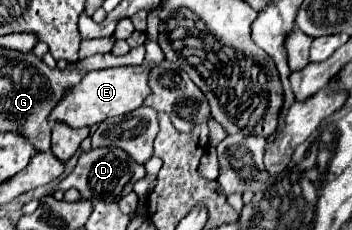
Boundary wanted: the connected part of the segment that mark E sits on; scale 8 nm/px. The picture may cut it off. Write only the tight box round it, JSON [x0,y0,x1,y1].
[51,42,163,128]

